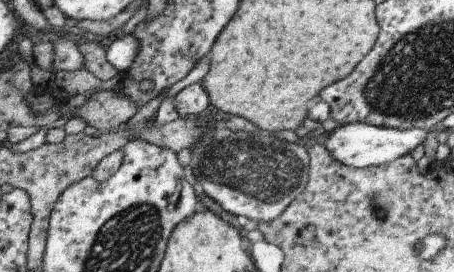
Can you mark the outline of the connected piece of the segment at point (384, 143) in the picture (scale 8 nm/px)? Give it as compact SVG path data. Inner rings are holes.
M356 122L330 131L324 145L338 163L353 168L366 168L396 161L404 153L412 153L420 143L426 143L426 139L428 139L427 129L412 128L402 131L402 129L374 127L364 122Z

